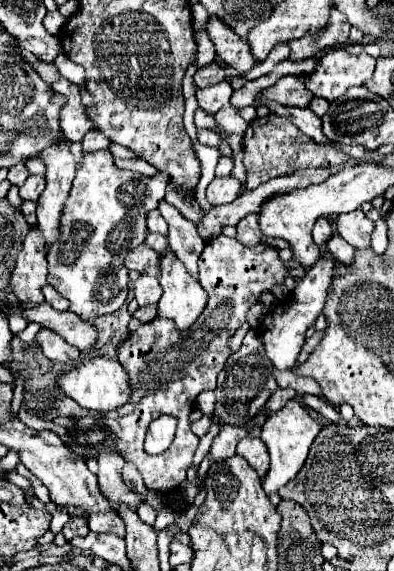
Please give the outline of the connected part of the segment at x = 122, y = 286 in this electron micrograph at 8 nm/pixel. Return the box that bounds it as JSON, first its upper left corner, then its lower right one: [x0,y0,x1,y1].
[46,150,170,320]

